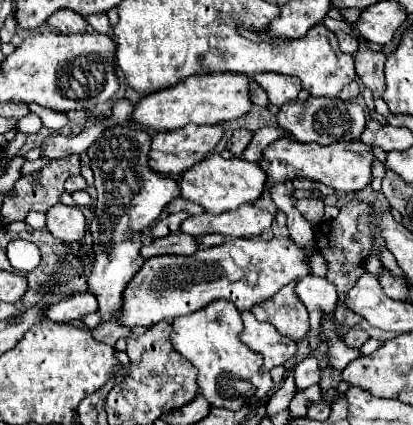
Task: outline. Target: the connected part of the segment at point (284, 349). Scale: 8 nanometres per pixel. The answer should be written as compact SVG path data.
M245 311L241 343L263 355L263 371L269 371L275 365L283 365L287 359L295 357L297 343L289 335L281 335L271 323L259 323L253 313Z

